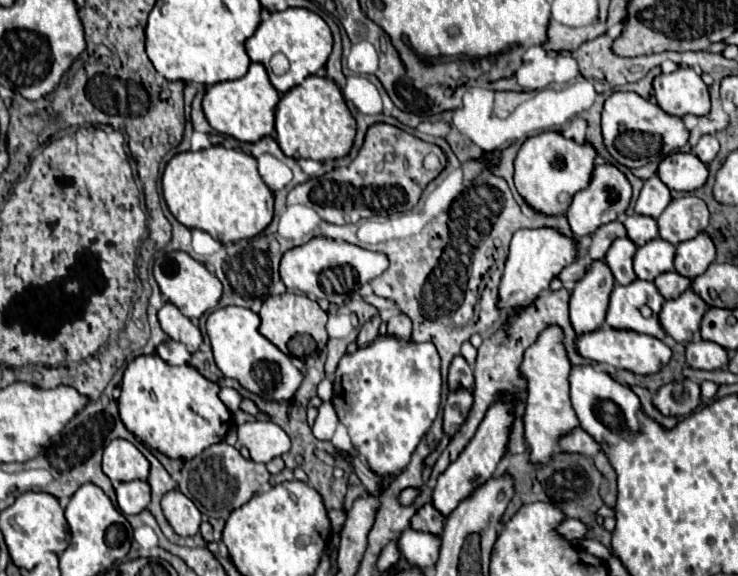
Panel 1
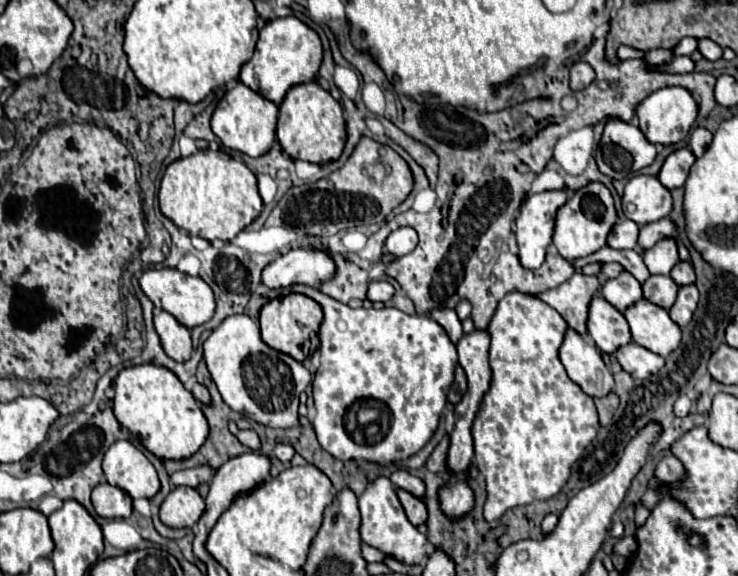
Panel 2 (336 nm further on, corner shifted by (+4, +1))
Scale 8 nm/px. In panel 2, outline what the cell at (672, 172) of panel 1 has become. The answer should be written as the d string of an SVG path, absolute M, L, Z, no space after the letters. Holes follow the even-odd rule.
M682 147L682 149L676 149L674 153L670 153L660 169L660 183L666 187L666 189L676 189L676 187L682 187L684 181L688 179L688 171L690 167L694 165L696 157L690 149Z

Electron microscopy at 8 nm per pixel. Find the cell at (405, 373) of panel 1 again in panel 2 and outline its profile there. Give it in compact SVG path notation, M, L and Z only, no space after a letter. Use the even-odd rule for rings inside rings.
M294 285L290 291L312 297L324 311L324 321L320 325L322 365L316 371L316 381L312 381L312 397L316 405L312 425L318 435L318 443L340 461L354 459L390 465L416 455L438 427L440 413L446 405L446 393L454 381L454 369L458 365L456 347L448 339L446 331L430 317L408 315L394 307L352 309L306 285Z

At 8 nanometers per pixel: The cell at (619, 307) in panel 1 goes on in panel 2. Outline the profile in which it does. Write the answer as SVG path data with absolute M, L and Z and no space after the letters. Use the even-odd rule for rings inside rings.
M648 299L630 305L624 317L630 325L632 339L660 357L668 357L682 339L680 327L670 319L668 311Z

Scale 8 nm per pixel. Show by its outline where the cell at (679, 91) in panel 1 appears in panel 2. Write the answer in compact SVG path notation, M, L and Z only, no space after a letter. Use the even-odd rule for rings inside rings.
M664 87L664 89L658 89L658 91L650 93L636 109L638 127L642 129L646 139L650 143L664 143L664 145L682 141L688 135L690 127L694 125L696 115L698 115L698 105L694 101L692 93L686 91L684 87Z

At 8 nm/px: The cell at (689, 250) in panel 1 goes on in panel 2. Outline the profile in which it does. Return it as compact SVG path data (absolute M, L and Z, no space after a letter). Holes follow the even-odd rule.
M678 261L670 273L670 277L678 283L678 285L690 285L694 283L696 275L694 275L694 267L690 261Z

